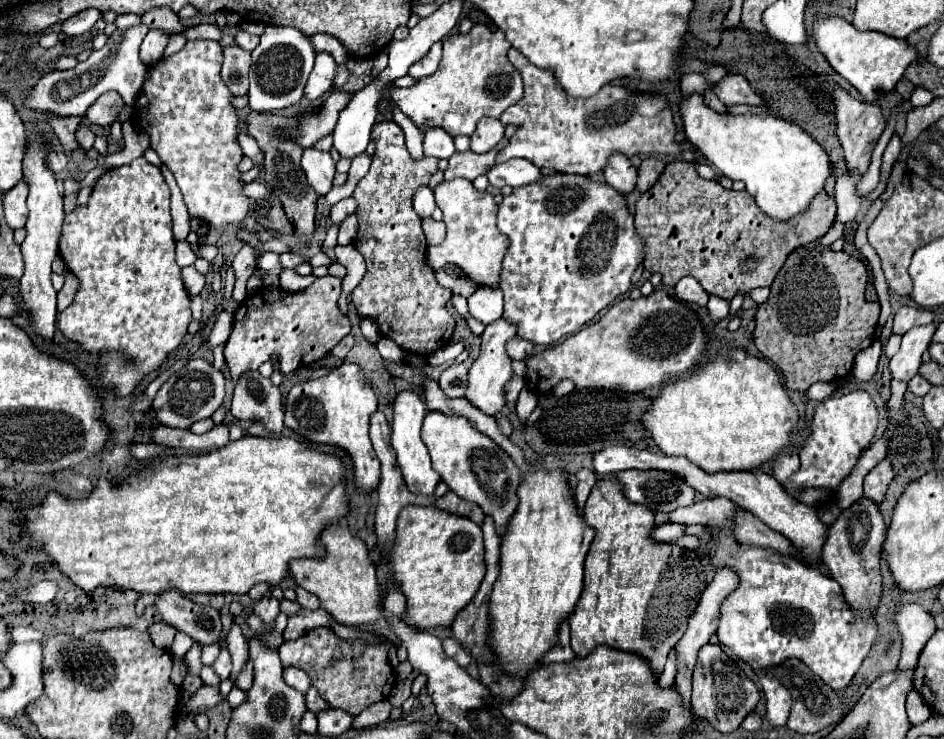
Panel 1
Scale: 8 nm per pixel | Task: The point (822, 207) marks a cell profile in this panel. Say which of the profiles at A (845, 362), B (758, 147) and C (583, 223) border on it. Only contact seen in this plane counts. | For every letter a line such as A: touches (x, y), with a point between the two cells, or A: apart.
A: touches (786, 260)
B: touches (768, 214)
C: touches (640, 237)

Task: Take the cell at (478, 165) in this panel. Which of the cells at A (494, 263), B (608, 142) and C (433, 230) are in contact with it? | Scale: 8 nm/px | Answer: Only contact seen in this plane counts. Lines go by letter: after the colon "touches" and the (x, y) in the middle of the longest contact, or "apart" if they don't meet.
A: touches (458, 177)
B: touches (498, 150)
C: apart

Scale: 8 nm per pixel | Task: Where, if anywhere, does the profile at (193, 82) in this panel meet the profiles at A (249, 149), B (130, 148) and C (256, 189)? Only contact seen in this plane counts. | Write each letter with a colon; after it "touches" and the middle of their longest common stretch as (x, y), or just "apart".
A: touches (240, 145)
B: touches (142, 131)
C: touches (245, 194)

